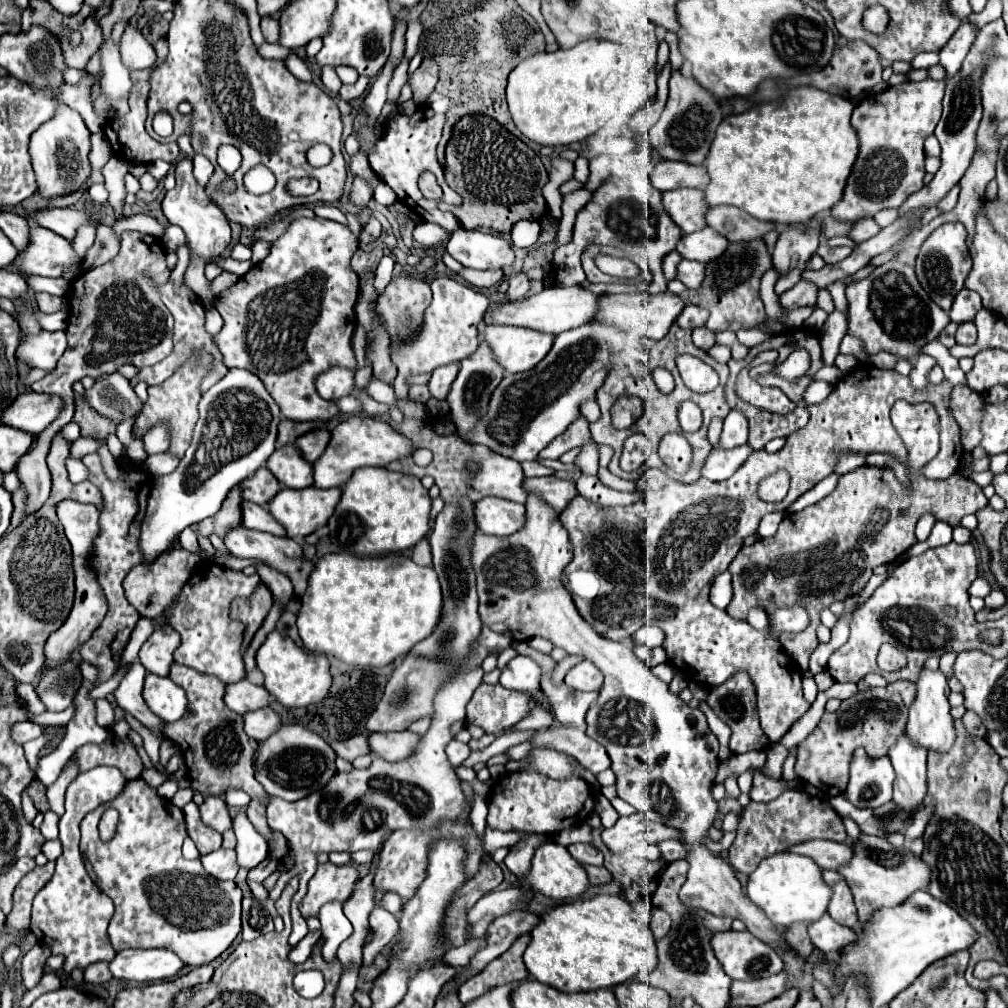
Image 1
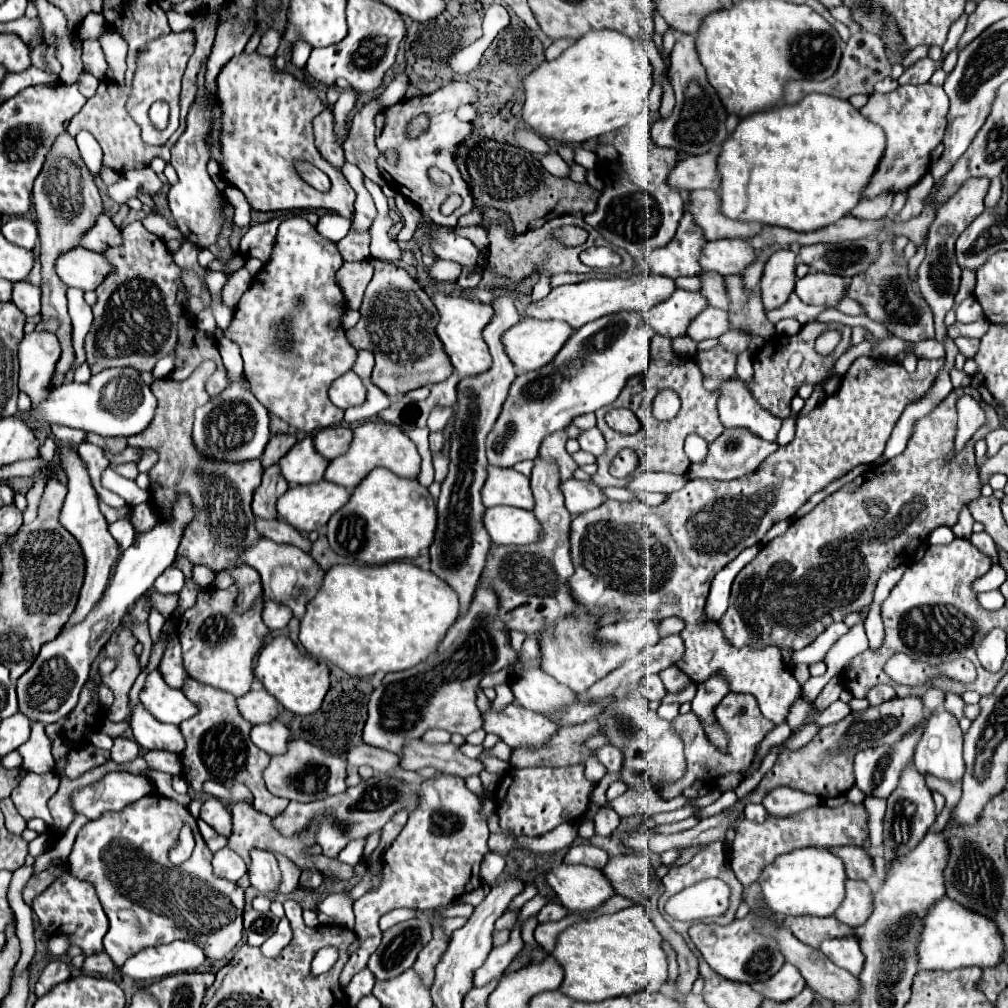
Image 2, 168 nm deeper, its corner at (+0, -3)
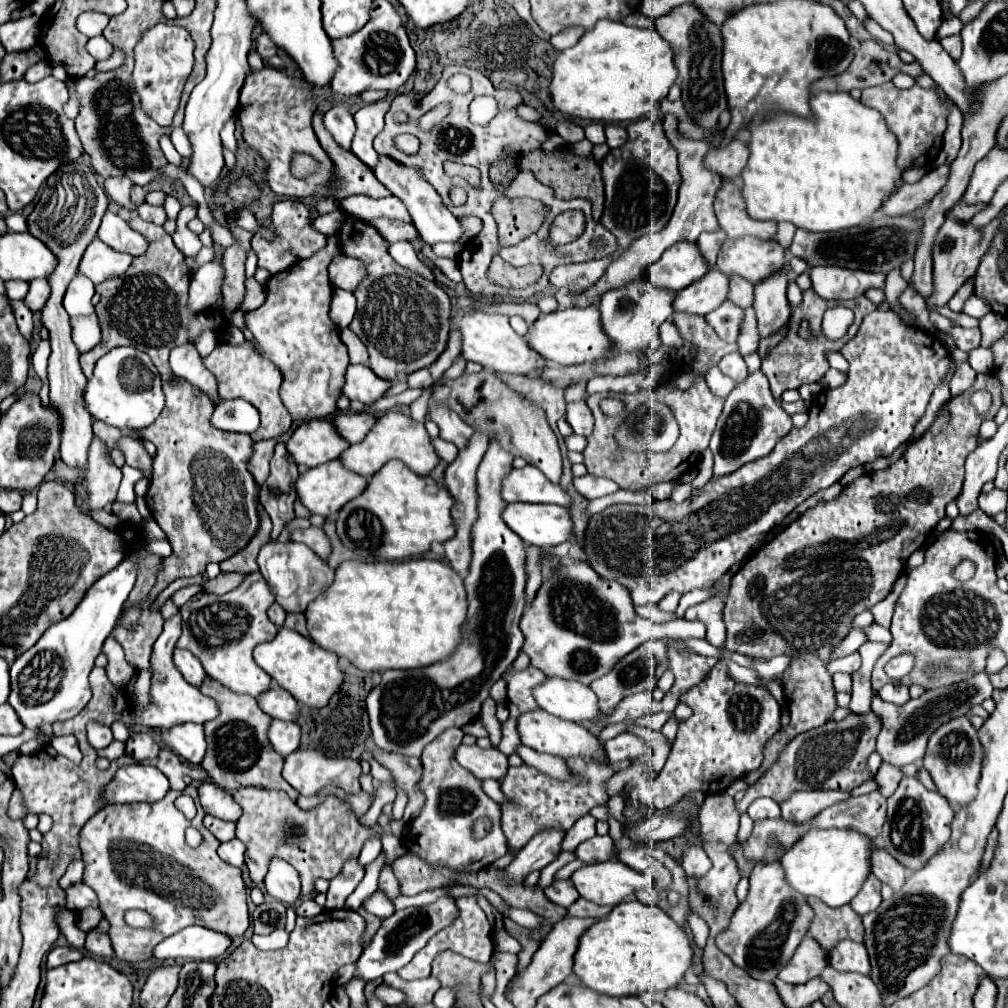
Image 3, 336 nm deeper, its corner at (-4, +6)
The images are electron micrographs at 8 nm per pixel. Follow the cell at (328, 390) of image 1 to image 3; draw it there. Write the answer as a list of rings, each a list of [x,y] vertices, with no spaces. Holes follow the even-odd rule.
[[[356,364],[356,366],[348,366],[346,384],[344,384],[342,392],[350,400],[358,400],[358,402],[370,406],[378,398],[382,398],[390,386],[392,386],[392,382],[378,378],[368,366]]]

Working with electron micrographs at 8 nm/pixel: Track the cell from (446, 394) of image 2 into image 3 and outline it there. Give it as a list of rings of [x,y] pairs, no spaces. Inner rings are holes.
[[[430,402],[430,420],[438,424],[440,438],[446,442],[454,442],[456,448],[464,448],[466,440],[470,440],[470,436],[474,434],[474,430],[466,422],[462,422],[454,410],[442,404]]]

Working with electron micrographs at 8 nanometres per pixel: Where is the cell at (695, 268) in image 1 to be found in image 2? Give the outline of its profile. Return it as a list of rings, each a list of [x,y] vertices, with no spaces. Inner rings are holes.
[[[702,271],[698,273],[702,287],[700,293],[706,297],[710,307],[718,309],[728,309],[728,297],[726,297],[726,287],[724,287],[724,277],[714,271]]]

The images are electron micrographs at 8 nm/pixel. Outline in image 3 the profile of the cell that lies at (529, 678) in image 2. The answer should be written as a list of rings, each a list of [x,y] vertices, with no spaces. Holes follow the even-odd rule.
[[[548,678],[534,690],[538,706],[568,722],[594,722],[602,716],[598,698],[590,686],[564,678]]]

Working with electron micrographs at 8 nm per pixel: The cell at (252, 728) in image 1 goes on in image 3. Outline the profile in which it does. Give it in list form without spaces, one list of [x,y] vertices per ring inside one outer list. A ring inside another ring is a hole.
[[[272,720],[268,738],[280,756],[288,756],[290,752],[296,752],[300,746],[300,726],[296,722]]]

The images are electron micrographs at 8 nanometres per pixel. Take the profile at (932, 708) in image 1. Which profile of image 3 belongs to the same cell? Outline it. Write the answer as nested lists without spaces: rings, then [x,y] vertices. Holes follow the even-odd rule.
[[[962,716],[940,726],[938,732],[930,736],[926,756],[924,756],[924,768],[930,772],[938,794],[944,796],[952,806],[964,808],[964,804],[970,804],[970,800],[974,800],[974,796],[978,794],[978,776],[982,770],[982,756],[984,752],[982,752],[978,734],[970,724],[970,720]]]

